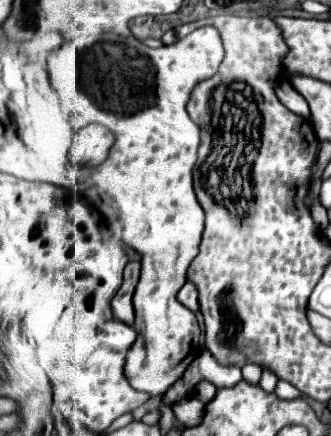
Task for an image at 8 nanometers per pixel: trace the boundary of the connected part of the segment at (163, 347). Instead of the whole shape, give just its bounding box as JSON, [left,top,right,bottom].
[49,26,223,398]

